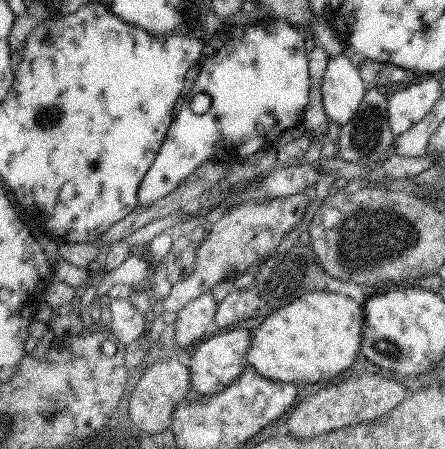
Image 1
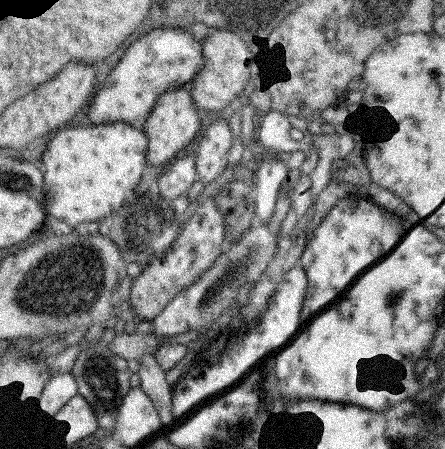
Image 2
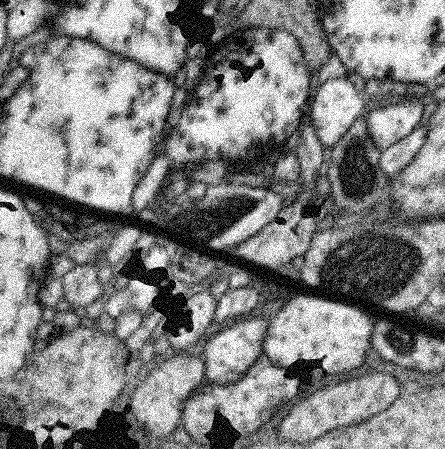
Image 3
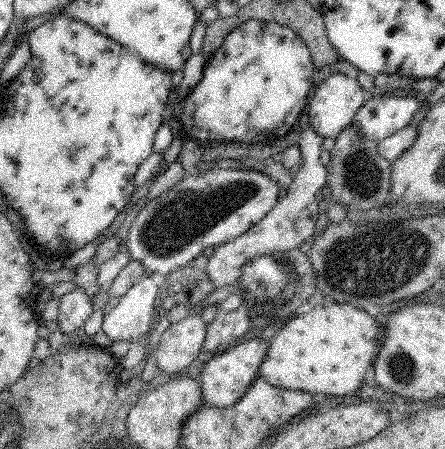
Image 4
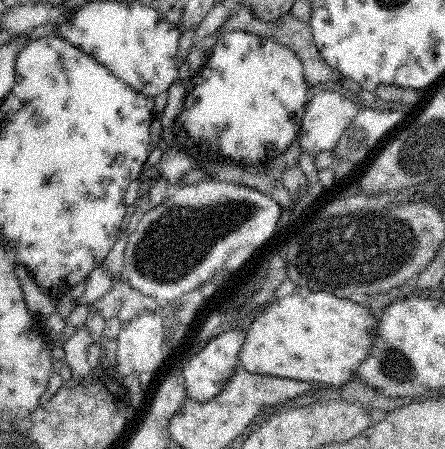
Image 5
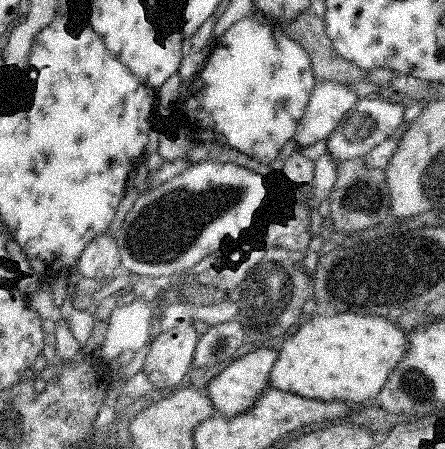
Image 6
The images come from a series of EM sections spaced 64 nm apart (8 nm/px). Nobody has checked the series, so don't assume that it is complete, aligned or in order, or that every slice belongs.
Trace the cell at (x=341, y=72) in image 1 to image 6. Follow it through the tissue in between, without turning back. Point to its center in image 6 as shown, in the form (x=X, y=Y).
(x=332, y=103)

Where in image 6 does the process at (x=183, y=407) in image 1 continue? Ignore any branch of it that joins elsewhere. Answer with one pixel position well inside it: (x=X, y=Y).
(x=223, y=443)

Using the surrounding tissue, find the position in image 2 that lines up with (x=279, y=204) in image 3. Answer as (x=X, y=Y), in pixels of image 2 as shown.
(x=167, y=318)

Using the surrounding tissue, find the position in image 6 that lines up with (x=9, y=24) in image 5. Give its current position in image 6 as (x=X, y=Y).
(x=27, y=3)

